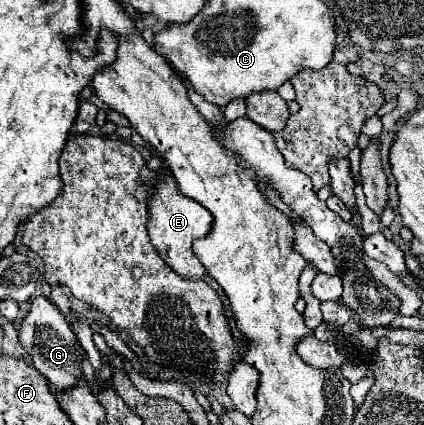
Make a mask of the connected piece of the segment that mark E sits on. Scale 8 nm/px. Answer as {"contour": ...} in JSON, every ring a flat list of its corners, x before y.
{"contour":[[165,176,165,182,155,186,153,198,149,200,149,236,151,244,157,248,159,256,165,260,167,266,171,266,177,274,181,274,187,280,203,280,205,268,193,254,193,240,205,238,211,232,213,216,207,208,203,208,199,202,187,198,179,192,175,180,171,176]]}

